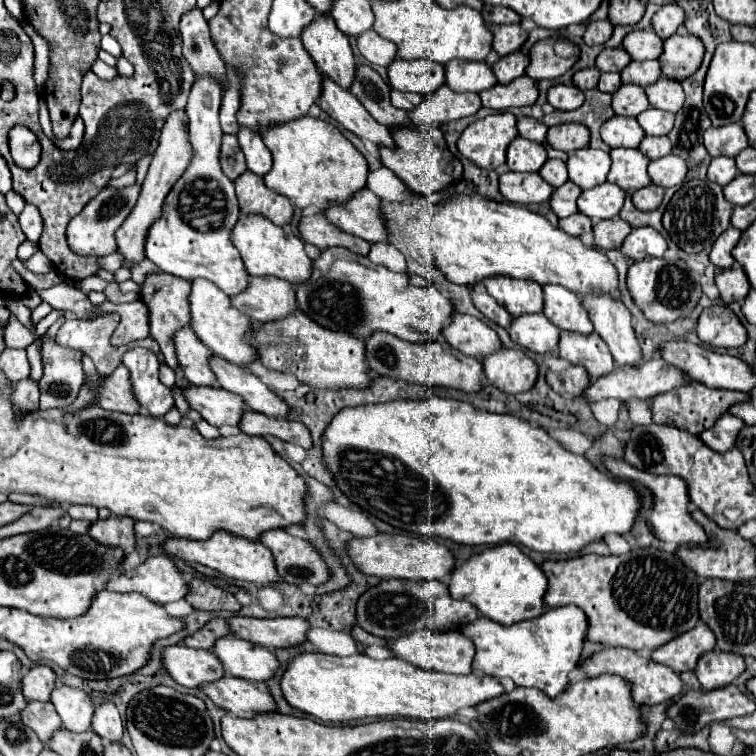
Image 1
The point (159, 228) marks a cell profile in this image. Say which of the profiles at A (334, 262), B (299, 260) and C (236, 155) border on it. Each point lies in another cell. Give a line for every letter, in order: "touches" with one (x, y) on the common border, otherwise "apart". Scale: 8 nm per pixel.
A: apart
B: touches (235, 246)
C: touches (219, 160)

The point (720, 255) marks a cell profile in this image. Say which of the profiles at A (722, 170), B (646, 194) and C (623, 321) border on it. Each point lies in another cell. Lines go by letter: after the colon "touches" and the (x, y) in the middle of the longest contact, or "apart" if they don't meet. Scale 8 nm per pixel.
A: apart
B: apart
C: apart

